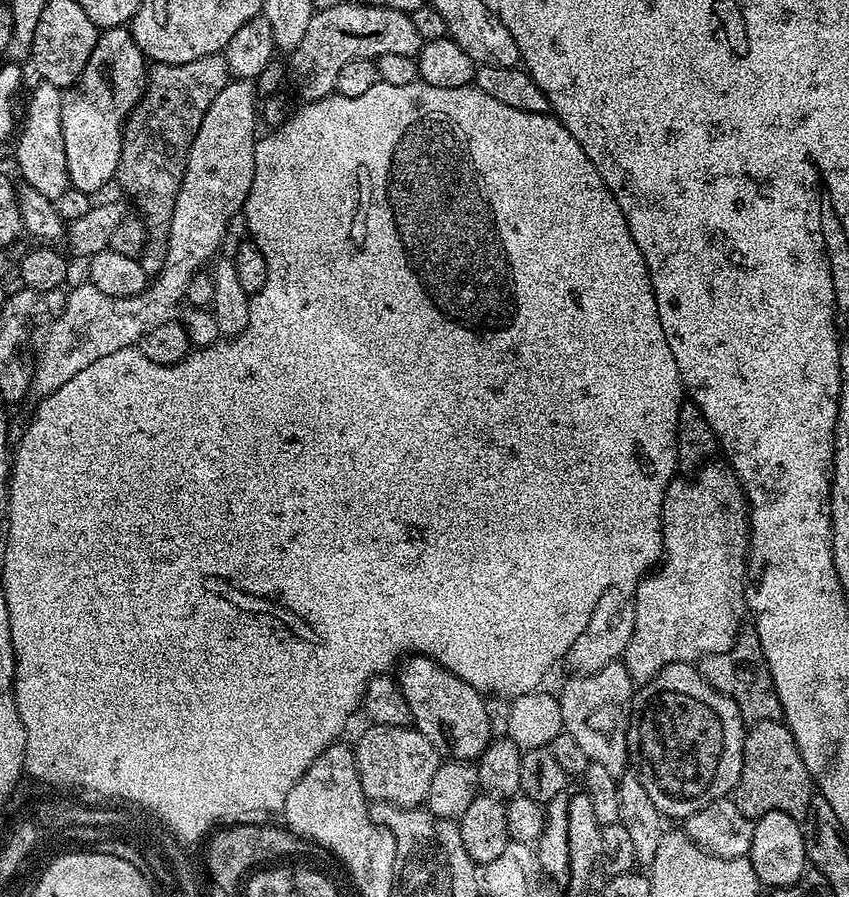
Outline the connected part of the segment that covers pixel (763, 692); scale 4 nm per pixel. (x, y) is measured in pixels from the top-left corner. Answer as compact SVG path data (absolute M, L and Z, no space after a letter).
M745 627L736 637L736 645L730 650L722 654L701 656L698 667L702 678L706 678L706 682L710 682L714 690L732 698L745 721L780 720L783 717L782 702L778 698L778 690L774 686L768 664L764 660L755 627Z

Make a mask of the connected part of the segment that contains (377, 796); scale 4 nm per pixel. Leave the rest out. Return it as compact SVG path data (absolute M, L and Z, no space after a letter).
M372 724L361 734L360 741L354 744L354 751L358 778L366 799L397 804L403 808L415 808L427 801L434 770L442 762L434 746L430 746L424 735L412 726L403 728Z

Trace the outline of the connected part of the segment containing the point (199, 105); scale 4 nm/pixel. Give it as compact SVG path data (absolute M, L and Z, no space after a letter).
M223 55L198 58L185 64L153 63L148 68L148 83L144 93L134 110L124 122L124 137L122 138L122 154L115 179L136 199L139 215L148 231L148 241L144 252L138 257L142 270L146 270L149 278L160 273L166 266L168 253L168 235L170 234L170 218L174 218L174 202L178 198L178 190L182 186L182 174L186 170L186 158L190 146L194 142L194 134L198 134L198 126L214 98L228 85L230 73Z

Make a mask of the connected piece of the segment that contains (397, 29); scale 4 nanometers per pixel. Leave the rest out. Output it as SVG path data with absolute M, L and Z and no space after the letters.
M367 2L321 8L313 11L306 38L290 54L290 84L296 87L301 101L323 100L336 92L338 70L351 60L372 60L382 54L406 54L415 58L422 41L418 26L411 15L398 10L386 10L382 6L370 6Z

